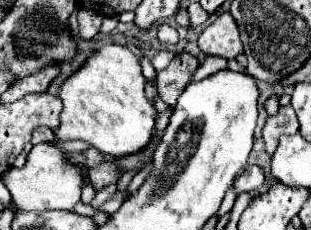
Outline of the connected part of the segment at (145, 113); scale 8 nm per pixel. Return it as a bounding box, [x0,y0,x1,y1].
[56,43,158,157]

